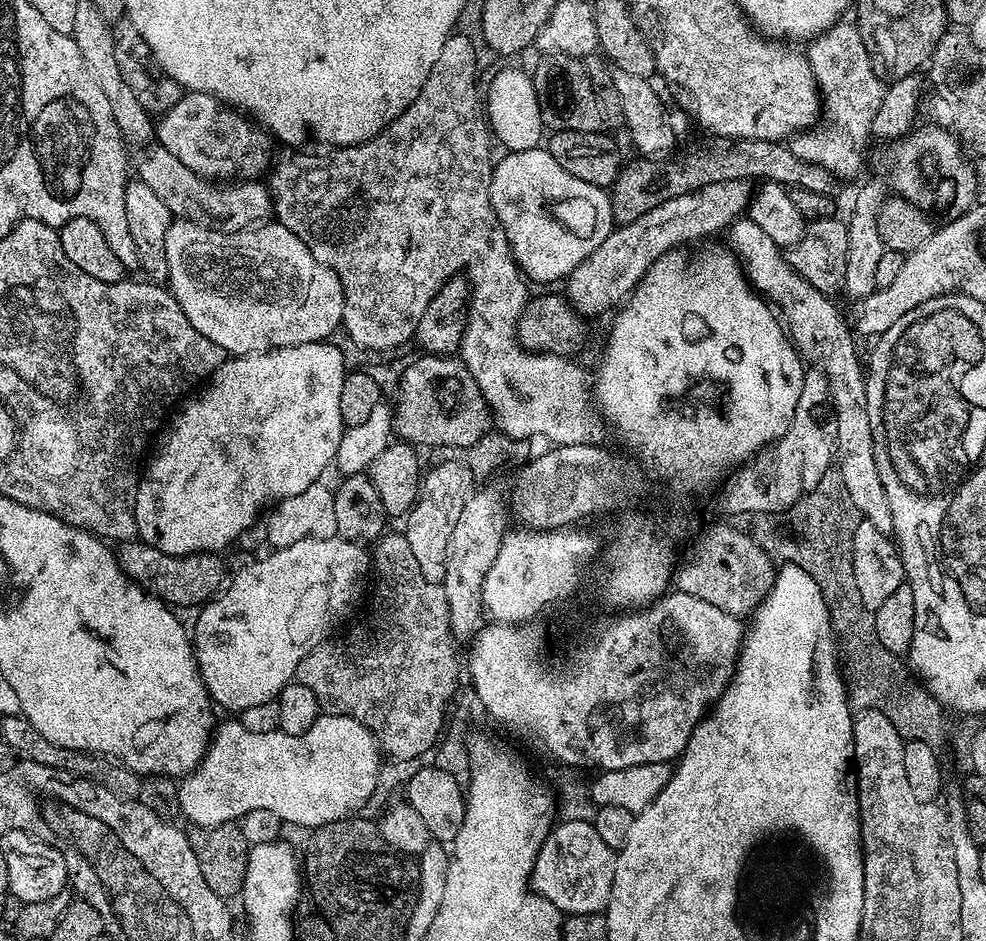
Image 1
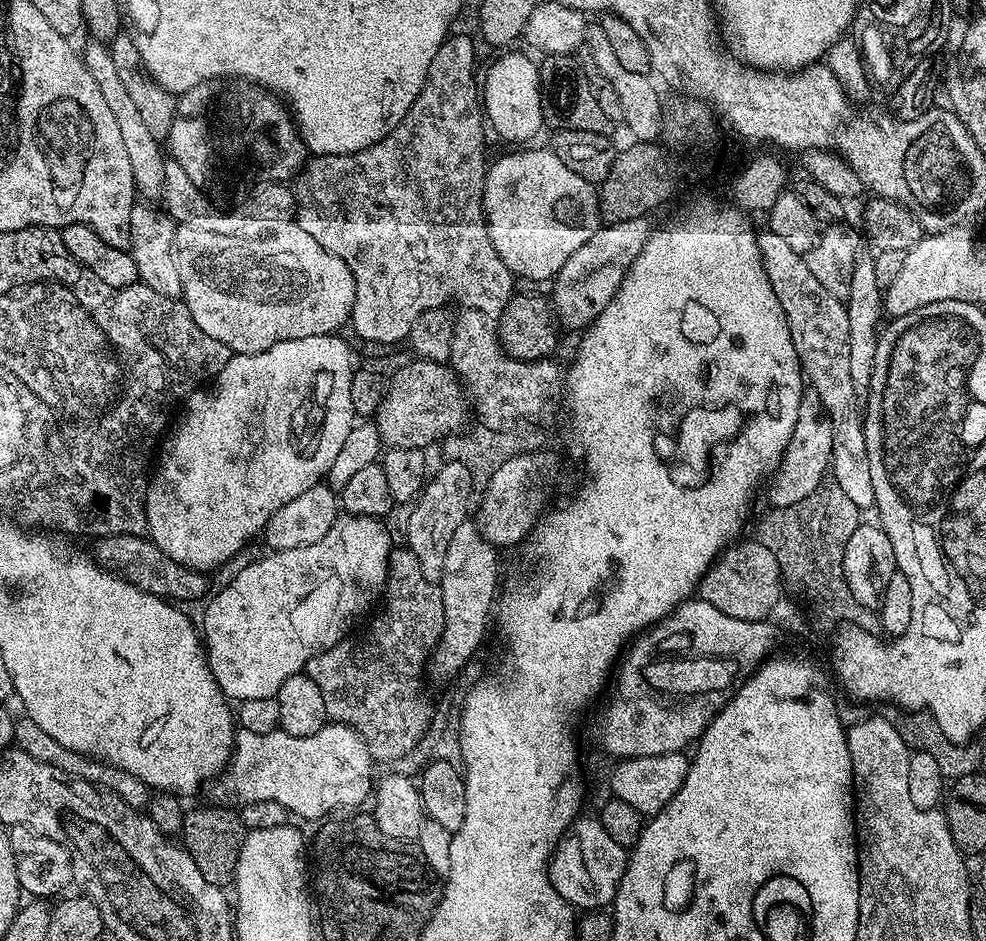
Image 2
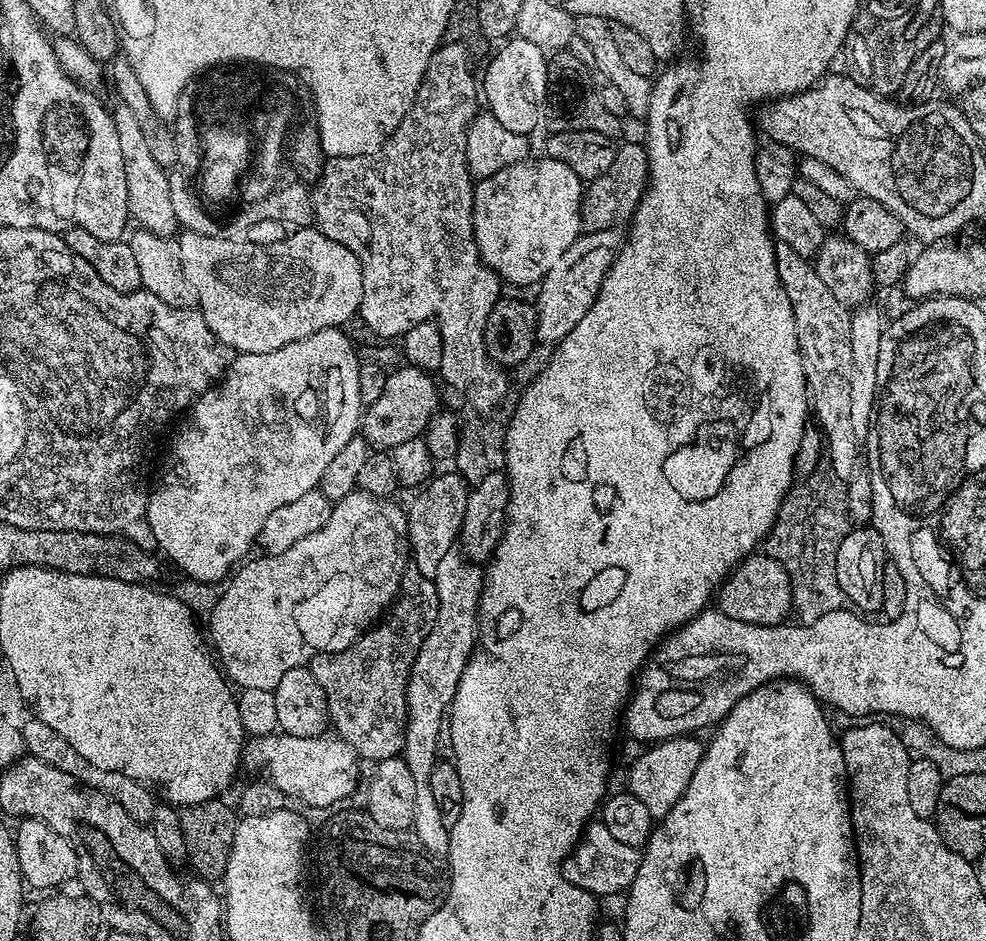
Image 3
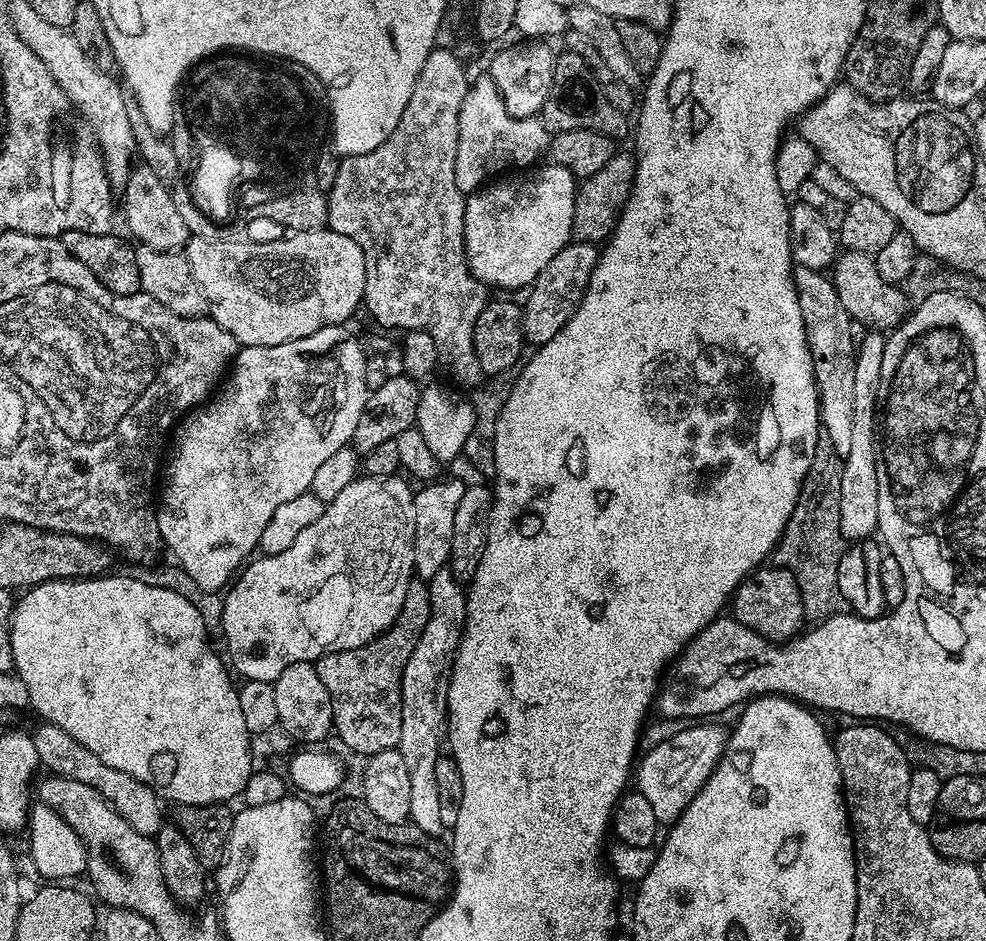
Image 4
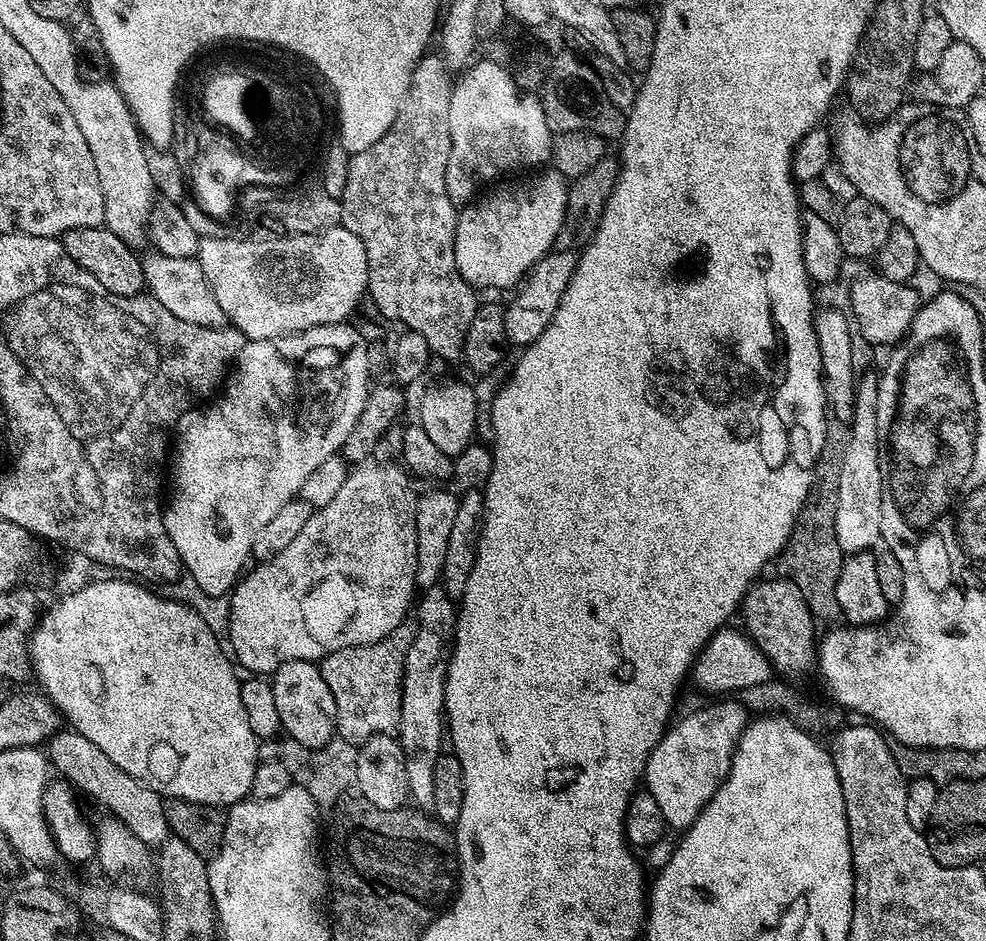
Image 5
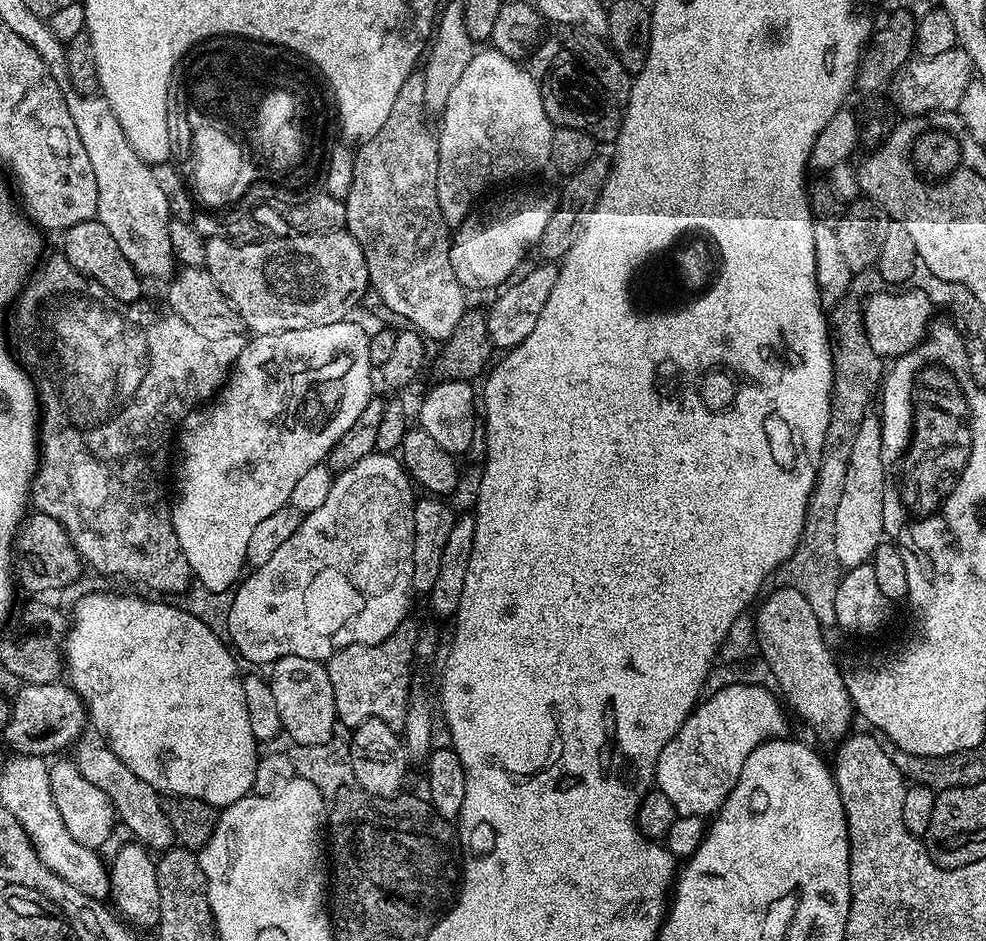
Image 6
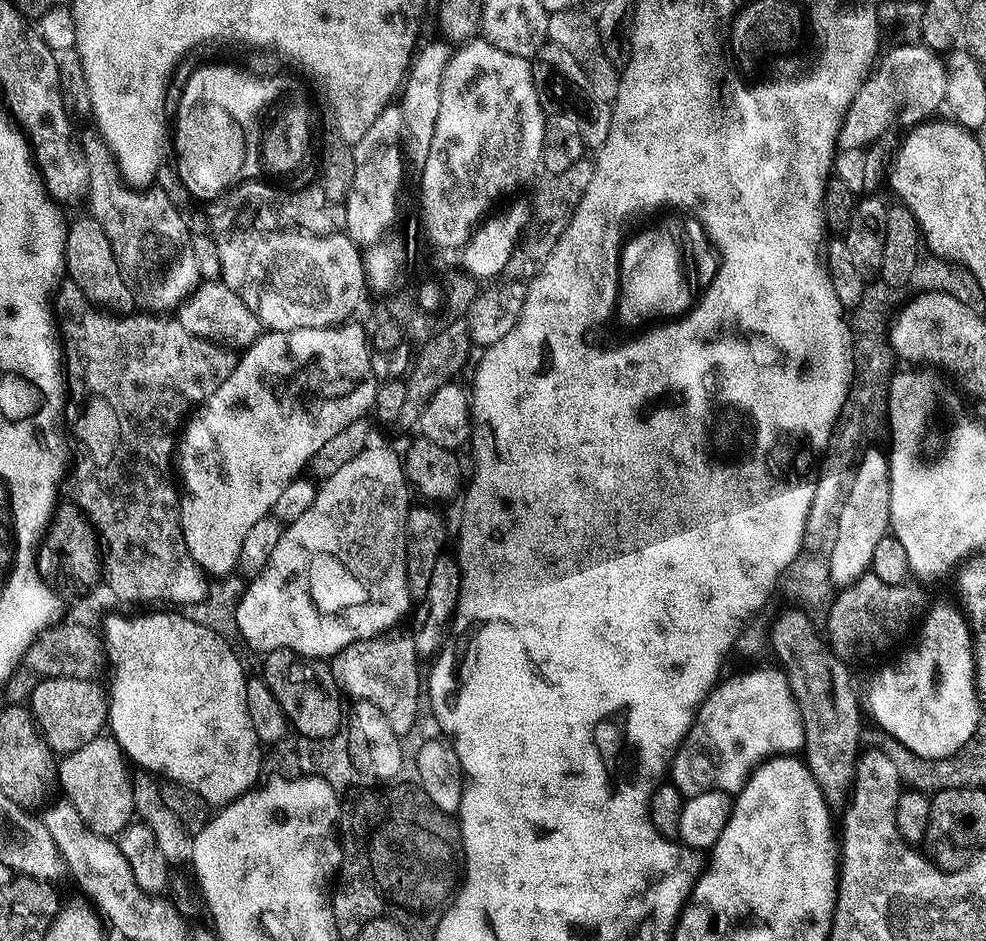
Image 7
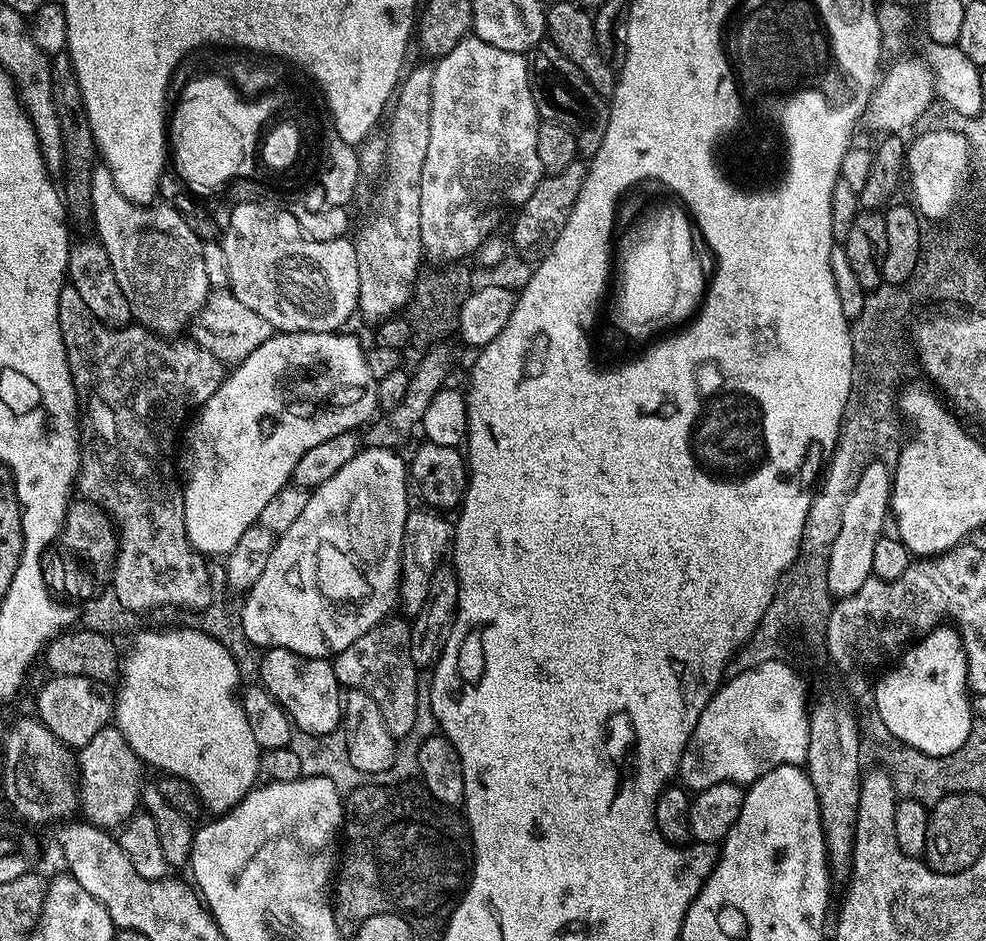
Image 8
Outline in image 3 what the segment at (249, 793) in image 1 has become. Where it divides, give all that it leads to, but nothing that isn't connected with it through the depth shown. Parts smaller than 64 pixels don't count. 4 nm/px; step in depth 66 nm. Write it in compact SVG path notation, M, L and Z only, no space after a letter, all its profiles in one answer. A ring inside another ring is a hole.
M283 734L254 736L245 743L242 764L252 772L265 772L266 780L286 796L296 792L317 804L343 796L360 779L355 774L359 766L355 750L335 734L314 738L294 738Z

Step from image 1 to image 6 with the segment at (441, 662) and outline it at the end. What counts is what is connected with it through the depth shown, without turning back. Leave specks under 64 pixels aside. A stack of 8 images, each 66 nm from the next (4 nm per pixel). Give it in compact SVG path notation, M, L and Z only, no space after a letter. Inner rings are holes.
M405 618L384 640L357 642L354 646L340 648L327 657L330 686L334 686L336 718L348 730L354 730L367 720L381 720L399 729L408 713L408 697L413 691L412 660L417 659L416 640L421 625Z

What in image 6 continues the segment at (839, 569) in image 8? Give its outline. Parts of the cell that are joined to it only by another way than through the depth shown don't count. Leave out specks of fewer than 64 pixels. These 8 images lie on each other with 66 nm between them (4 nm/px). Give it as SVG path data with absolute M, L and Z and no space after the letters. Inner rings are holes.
M869 410L858 426L858 438L850 454L850 466L846 470L846 490L842 490L842 502L838 502L838 522L834 522L834 546L838 550L841 569L847 570L867 564L874 550L885 539L882 518L882 498L884 497L884 467L882 466L882 426L880 417Z

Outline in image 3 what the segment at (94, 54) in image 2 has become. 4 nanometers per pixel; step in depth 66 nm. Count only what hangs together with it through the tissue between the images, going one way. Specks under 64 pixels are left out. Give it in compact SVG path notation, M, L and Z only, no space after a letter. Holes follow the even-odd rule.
M120 102L111 113L114 126L119 132L119 146L126 171L128 213L143 231L173 237L179 229L179 224L171 204L169 173L159 166L157 158L150 150L146 136L138 124L138 118L134 118L134 110Z

